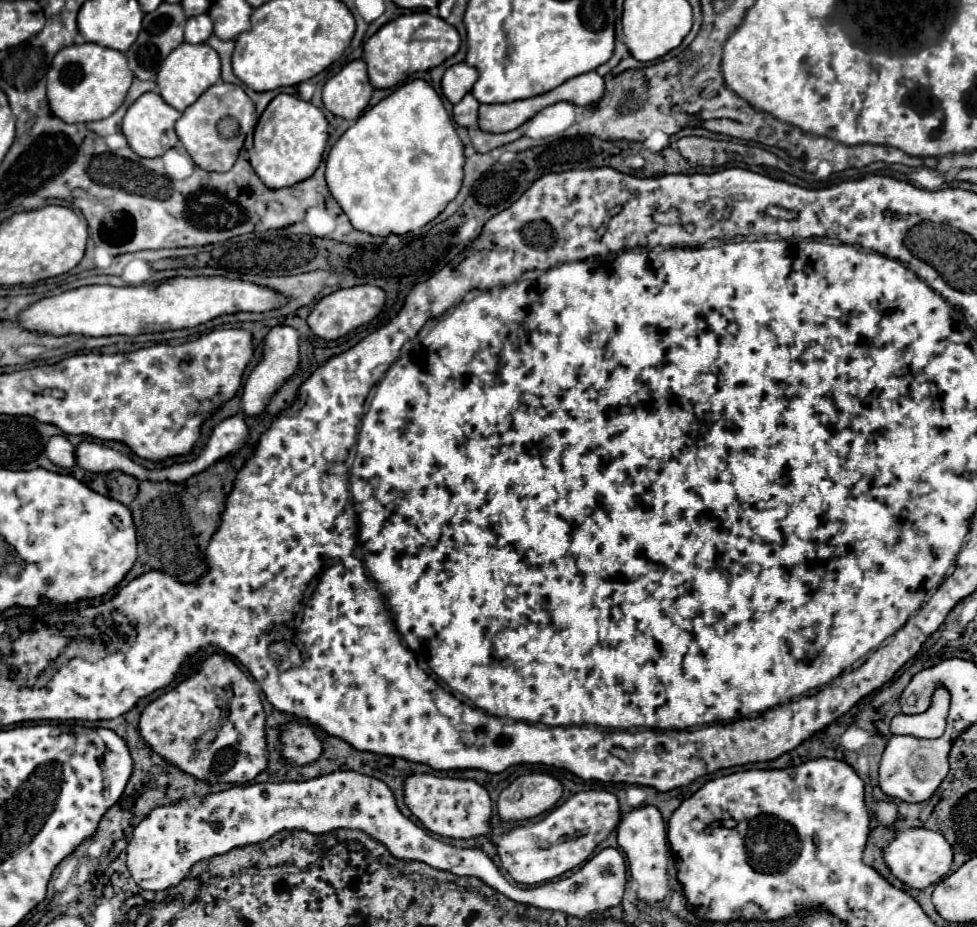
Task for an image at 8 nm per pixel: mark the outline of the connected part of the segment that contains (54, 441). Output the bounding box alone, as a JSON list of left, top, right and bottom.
[45,435,75,467]

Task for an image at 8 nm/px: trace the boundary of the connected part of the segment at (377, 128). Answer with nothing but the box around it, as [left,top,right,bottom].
[327,79,463,235]

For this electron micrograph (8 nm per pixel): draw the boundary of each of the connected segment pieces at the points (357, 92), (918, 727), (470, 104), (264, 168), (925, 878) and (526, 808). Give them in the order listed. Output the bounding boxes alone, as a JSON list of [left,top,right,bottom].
[[323,59,371,119],[891,687,949,739],[453,93,479,127],[249,95,327,187],[885,829,953,889],[497,773,563,821]]

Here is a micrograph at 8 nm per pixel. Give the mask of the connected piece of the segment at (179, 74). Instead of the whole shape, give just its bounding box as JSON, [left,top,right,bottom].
[157,43,221,111]

